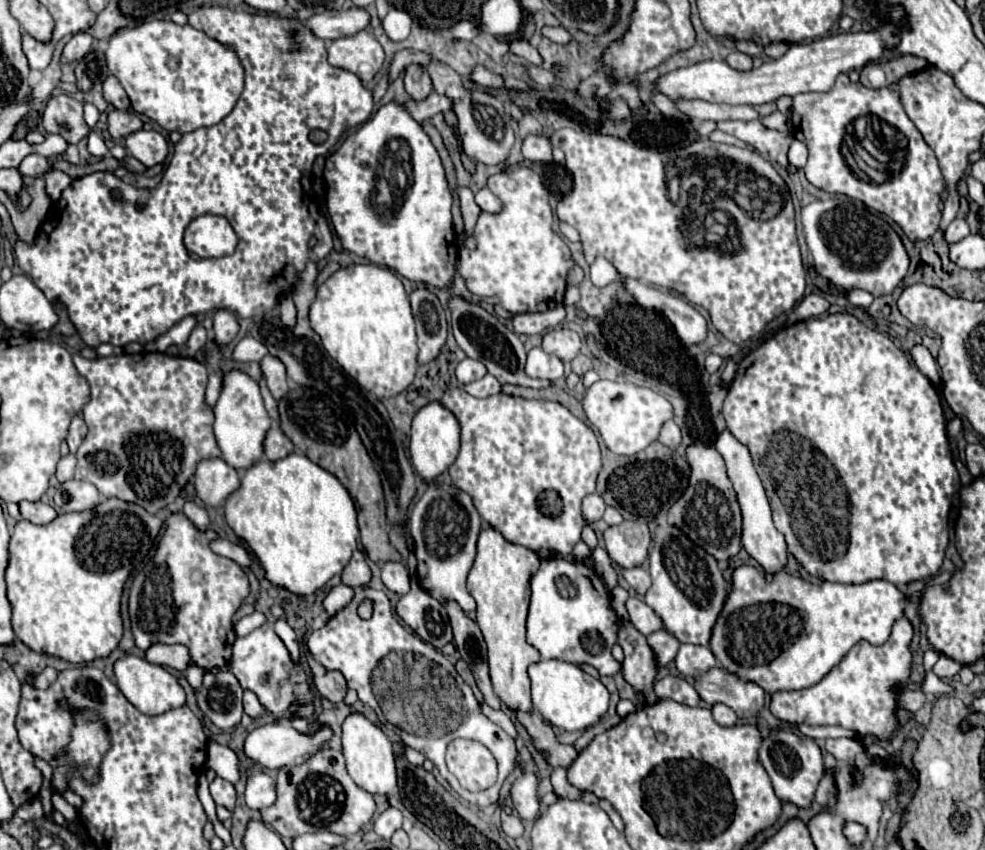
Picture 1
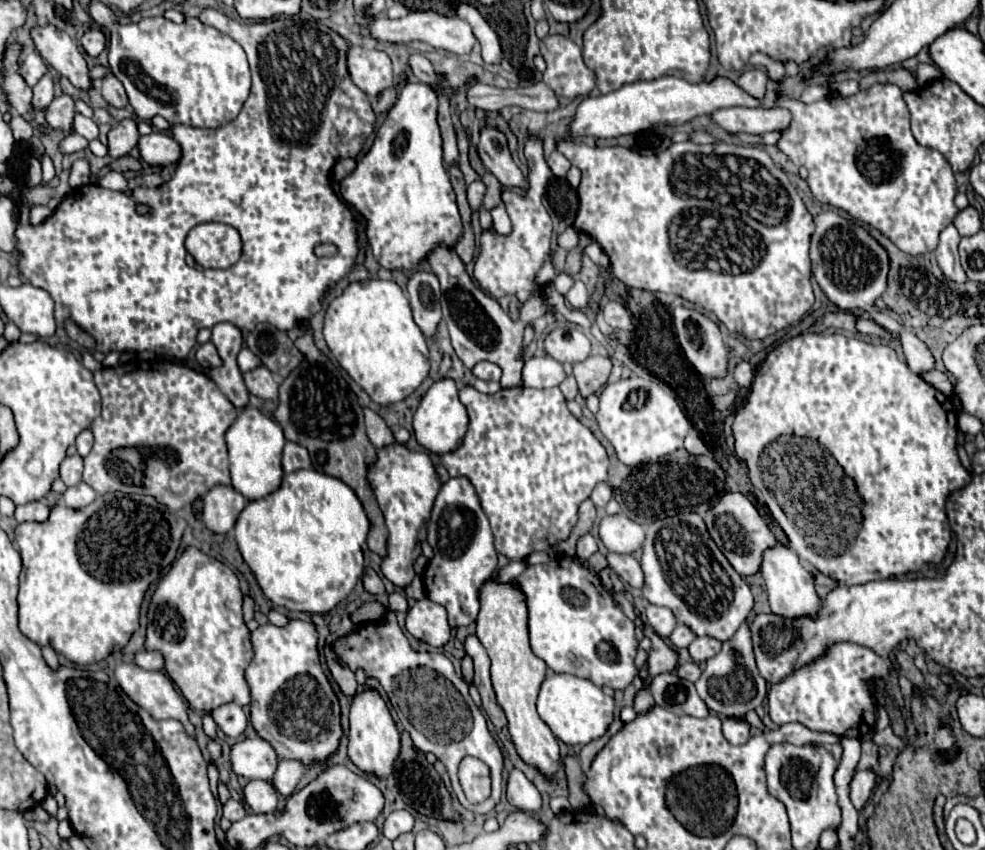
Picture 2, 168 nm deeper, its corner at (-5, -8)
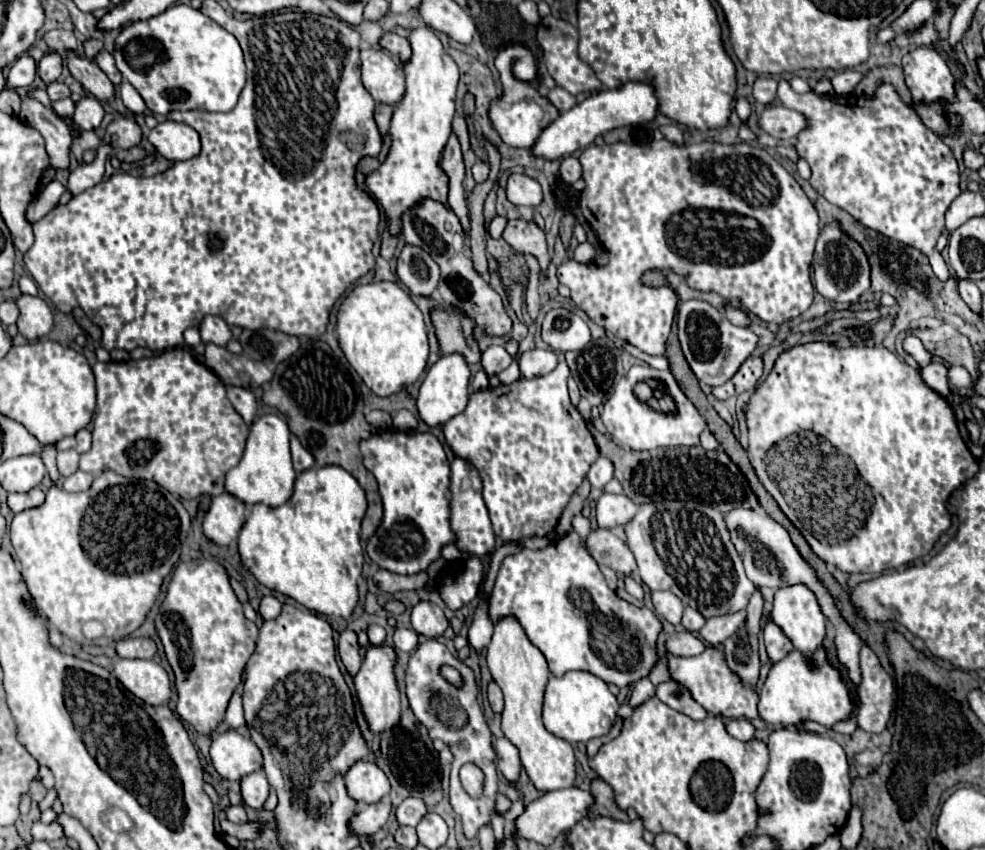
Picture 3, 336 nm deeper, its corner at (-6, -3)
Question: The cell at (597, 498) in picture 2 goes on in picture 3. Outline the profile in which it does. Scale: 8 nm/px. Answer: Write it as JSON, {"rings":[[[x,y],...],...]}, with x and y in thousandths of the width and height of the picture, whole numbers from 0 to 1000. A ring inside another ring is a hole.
{"rings":[[[609,536],[603,546],[601,546],[601,551],[599,551],[599,555],[597,555],[597,565],[599,565],[599,569],[601,569],[601,574],[613,574],[619,565],[621,565],[621,558],[623,553],[621,553],[621,546],[617,544],[617,539],[613,539],[613,536]]]}

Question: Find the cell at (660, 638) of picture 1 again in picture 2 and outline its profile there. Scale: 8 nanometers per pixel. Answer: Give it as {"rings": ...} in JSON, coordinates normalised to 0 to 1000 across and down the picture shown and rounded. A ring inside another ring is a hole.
{"rings":[[[689,733],[689,735],[683,740],[683,745],[681,745],[681,754],[683,754],[683,759],[685,759],[687,764],[699,761],[699,756],[702,756],[706,749],[708,749],[708,747],[706,747],[697,735],[693,735],[693,733]]]}

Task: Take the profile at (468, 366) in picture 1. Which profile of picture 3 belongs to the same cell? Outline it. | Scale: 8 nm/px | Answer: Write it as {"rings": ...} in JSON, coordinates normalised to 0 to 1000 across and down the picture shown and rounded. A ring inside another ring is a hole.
{"rings":[[[497,407],[491,416],[489,416],[489,433],[493,435],[495,442],[499,440],[508,440],[510,435],[514,435],[518,431],[518,416],[512,412],[512,407]]]}

